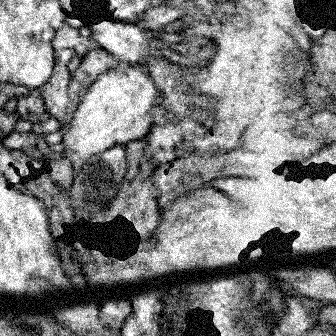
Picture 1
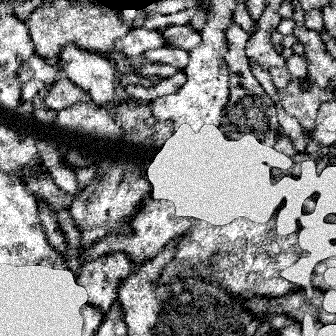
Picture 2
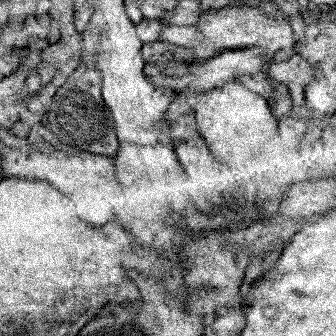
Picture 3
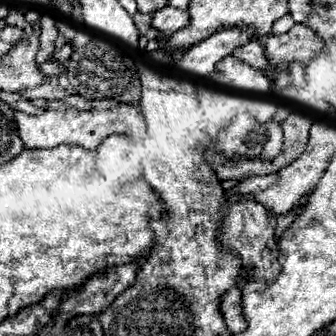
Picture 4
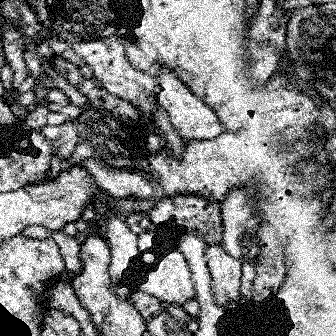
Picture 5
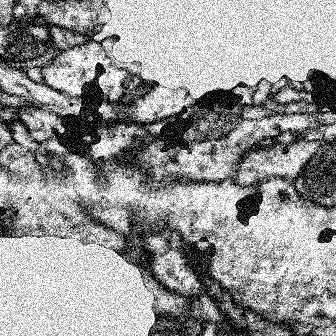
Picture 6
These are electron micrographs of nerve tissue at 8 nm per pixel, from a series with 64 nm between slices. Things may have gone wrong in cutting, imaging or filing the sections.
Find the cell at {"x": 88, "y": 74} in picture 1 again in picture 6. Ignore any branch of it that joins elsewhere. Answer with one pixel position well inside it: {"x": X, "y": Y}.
{"x": 64, "y": 39}

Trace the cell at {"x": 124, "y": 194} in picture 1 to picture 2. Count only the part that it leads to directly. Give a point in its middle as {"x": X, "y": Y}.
{"x": 107, "y": 204}

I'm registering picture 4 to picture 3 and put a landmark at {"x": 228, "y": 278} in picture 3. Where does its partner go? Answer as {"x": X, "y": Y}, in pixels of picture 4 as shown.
{"x": 261, "y": 227}

